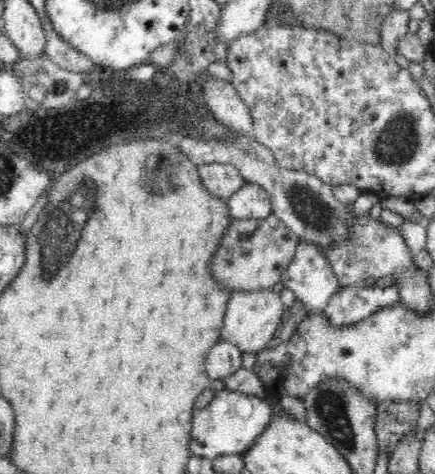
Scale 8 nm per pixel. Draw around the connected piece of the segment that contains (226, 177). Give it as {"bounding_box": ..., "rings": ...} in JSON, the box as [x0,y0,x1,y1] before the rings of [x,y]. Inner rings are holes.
{"bounding_box":[196,163,246,202],"rings":[[[202,163],[197,165],[196,170],[205,189],[225,202],[246,182],[230,163]]]}

